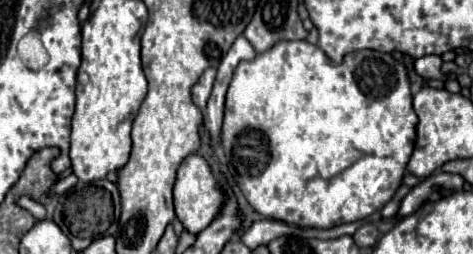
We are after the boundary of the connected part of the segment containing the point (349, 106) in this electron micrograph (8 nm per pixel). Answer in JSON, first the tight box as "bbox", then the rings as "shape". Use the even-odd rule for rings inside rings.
{"bbox":[223,40,417,228],"shape":[[[291,40],[291,42],[277,42],[271,46],[271,50],[257,54],[251,62],[239,62],[235,68],[233,80],[227,90],[227,100],[225,100],[225,116],[223,116],[223,148],[227,156],[227,170],[235,178],[237,186],[245,194],[247,202],[265,218],[281,220],[287,224],[297,224],[297,226],[309,226],[309,228],[333,228],[339,224],[363,220],[371,216],[375,210],[381,210],[395,194],[395,190],[401,184],[407,160],[413,152],[415,146],[415,126],[417,126],[417,114],[411,104],[411,90],[409,90],[409,76],[407,68],[403,62],[395,60],[391,54],[385,52],[375,52],[375,50],[355,50],[345,54],[341,64],[333,64],[329,56],[317,46],[307,40]],[[257,132],[263,138],[267,138],[267,148],[257,152],[255,146],[247,144],[247,134]]]}

